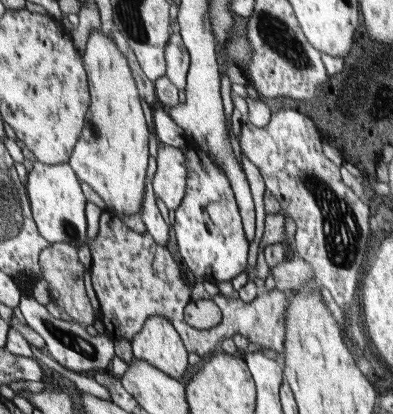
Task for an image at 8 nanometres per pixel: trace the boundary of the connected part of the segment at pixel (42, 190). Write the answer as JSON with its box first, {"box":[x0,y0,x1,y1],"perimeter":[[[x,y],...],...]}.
{"box":[25,162,85,250],"perimeter":[[[33,162],[33,168],[27,172],[25,190],[31,206],[31,216],[43,238],[47,238],[51,244],[69,244],[77,250],[85,246],[85,198],[79,190],[79,180],[73,176],[71,166]]]}

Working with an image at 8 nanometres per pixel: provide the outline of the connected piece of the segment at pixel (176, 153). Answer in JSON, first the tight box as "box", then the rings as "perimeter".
{"box":[151,142,187,210],"perimeter":[[[157,142],[153,148],[157,168],[151,178],[151,186],[155,192],[155,198],[161,200],[167,210],[179,208],[183,200],[183,192],[187,188],[187,166],[185,156],[179,148]]]}

